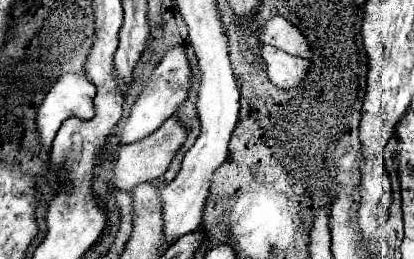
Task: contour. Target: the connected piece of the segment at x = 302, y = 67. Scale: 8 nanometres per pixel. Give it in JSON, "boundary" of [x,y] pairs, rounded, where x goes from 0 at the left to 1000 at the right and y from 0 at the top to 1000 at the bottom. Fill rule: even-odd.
{"boundary":[[[635,178],[630,208],[640,224],[645,247],[645,278],[650,278],[650,309],[684,347],[703,347],[708,332],[717,332],[746,278],[751,239],[732,232],[722,216],[703,216],[664,178]]]}

